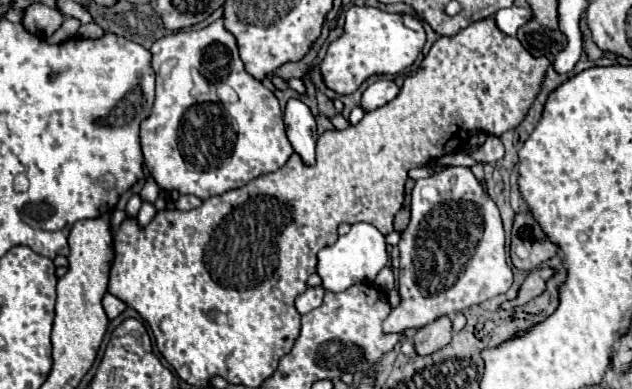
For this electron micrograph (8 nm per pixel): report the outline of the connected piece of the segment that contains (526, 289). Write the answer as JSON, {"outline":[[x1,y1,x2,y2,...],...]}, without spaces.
{"outline":[[539,268,539,270,533,270,533,272,525,278,523,286,519,288,517,298,505,300,505,302,501,304,501,308,503,308,503,310,511,310,511,308,523,306,523,304,527,304,531,298,539,296,539,294,545,290,545,282,547,282,547,278,549,278,551,274,553,274,551,268]]}

